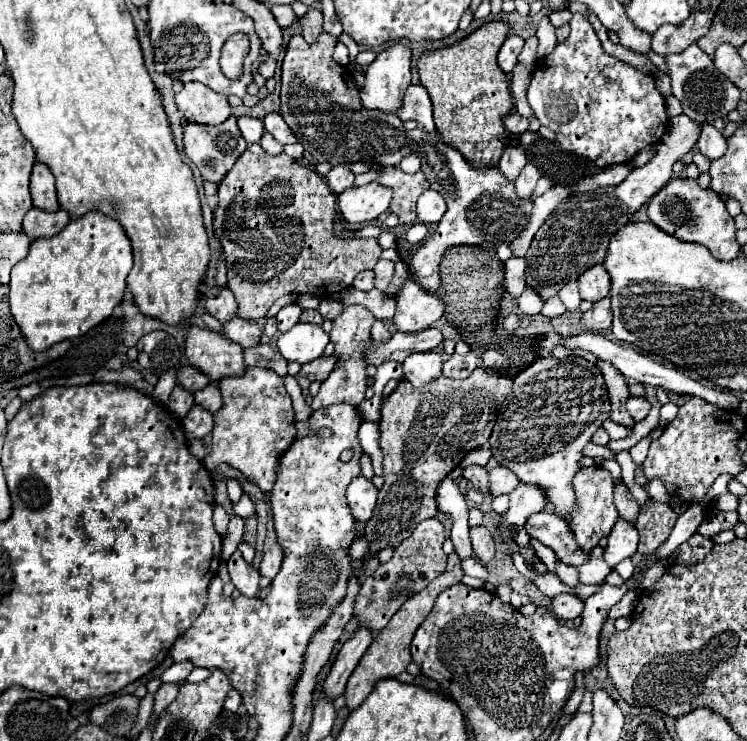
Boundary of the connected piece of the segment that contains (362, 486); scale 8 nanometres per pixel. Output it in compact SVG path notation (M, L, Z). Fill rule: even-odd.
M356 476L356 480L352 480L352 484L348 486L348 492L346 492L346 500L348 500L350 512L356 520L366 522L372 516L372 510L376 504L376 494L378 494L378 490L368 478Z

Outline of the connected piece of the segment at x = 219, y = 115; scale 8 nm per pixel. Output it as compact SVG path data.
M200 82L184 84L182 92L176 94L176 104L188 122L220 124L230 116L228 98Z

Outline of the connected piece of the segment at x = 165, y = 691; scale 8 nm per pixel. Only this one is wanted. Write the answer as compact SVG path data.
M162 684L160 690L154 694L154 712L150 718L162 714L162 710L176 698L176 694L178 694L178 684Z

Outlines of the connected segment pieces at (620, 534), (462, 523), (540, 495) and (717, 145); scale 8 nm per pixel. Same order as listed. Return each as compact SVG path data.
M620 518L614 524L614 532L610 532L610 536L608 536L608 546L604 548L602 558L610 568L614 568L622 560L634 556L636 546L638 546L638 530L636 530L636 526Z
M448 476L440 488L438 488L438 508L446 514L452 516L452 534L450 540L454 542L456 554L464 560L472 556L472 546L468 538L468 506L466 506L466 496L460 492L458 484Z
M520 482L518 488L512 490L512 494L510 494L508 510L498 516L496 532L500 534L502 542L514 544L514 534L518 530L522 530L522 526L530 514L544 510L544 504L546 504L544 492L538 486Z
M702 124L700 136L698 136L698 140L696 140L696 146L698 146L698 150L700 150L704 156L708 156L710 160L720 158L720 156L724 156L724 152L726 152L726 140L724 140L722 132L718 132L712 124Z

